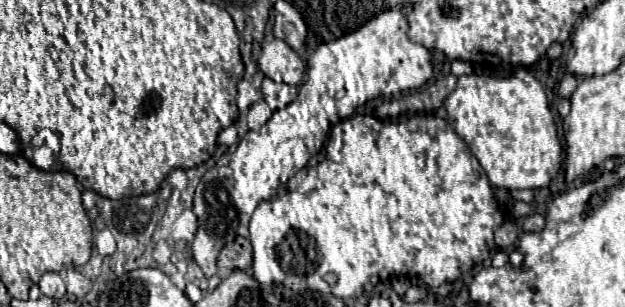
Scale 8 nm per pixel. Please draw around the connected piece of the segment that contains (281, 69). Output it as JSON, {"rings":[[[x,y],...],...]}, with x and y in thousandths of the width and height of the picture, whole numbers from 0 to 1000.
{"rings":[[[438,127],[422,147],[419,179],[413,192],[413,218],[435,264],[461,277],[480,277],[490,231],[480,179],[451,127]]]}

